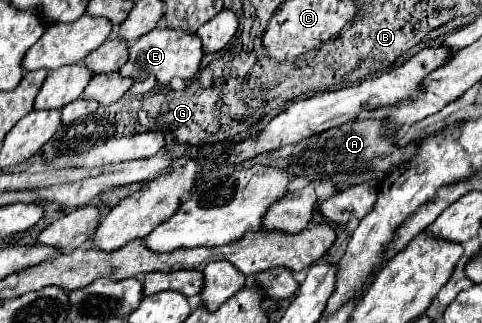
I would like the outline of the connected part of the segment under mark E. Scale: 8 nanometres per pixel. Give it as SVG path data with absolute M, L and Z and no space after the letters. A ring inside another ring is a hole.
M156 27L150 33L142 35L138 41L130 43L128 47L128 61L120 67L118 73L124 73L124 77L132 77L132 81L144 81L148 77L156 79L156 85L168 85L174 77L180 77L182 81L190 81L200 67L202 61L202 43L196 35Z

